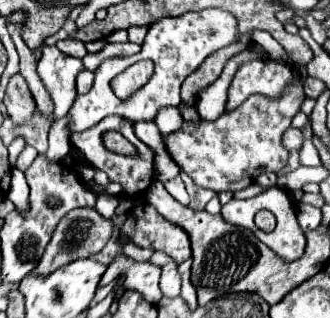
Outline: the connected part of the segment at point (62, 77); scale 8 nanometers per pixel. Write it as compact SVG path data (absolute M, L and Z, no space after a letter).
M42 46L42 56L38 58L38 76L48 88L54 100L54 116L62 118L68 114L74 104L76 92L76 76L84 70L82 60L62 54L56 46Z

